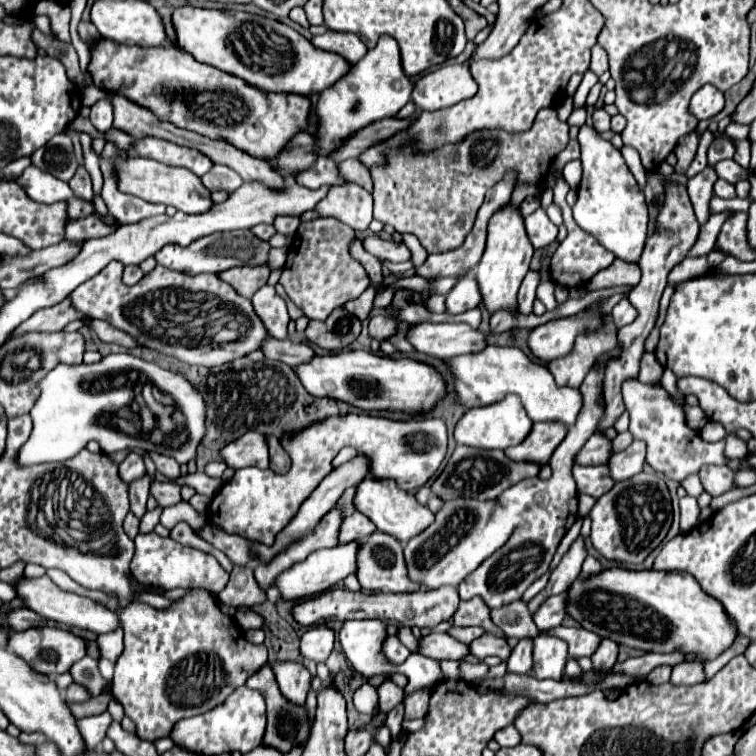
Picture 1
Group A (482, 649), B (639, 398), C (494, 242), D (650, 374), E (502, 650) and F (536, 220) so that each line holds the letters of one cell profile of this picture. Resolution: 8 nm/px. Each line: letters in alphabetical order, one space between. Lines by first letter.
A E
B
C
D
F

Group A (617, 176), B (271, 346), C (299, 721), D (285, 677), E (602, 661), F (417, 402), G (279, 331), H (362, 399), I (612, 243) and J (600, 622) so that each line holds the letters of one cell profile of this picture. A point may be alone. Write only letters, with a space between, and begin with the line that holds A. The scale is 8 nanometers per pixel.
A I
B
C
D
E
F H
G
J

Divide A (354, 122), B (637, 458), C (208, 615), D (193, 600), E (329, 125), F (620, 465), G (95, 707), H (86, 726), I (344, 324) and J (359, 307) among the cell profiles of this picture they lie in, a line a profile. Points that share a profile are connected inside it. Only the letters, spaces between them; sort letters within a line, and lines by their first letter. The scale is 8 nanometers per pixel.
A E
B F
C D
G
H
I
J

